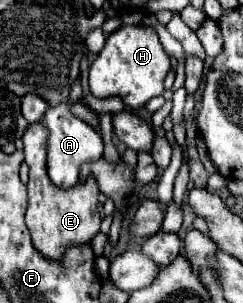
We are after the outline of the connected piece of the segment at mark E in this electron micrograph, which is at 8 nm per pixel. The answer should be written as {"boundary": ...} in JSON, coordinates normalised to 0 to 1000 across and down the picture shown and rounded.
{"boundary":[[[177,399],[119,413],[95,439],[95,505],[103,505],[103,538],[119,545],[119,604],[111,604],[111,703],[103,703],[103,736],[111,756],[128,762],[136,809],[160,822],[202,855],[251,855],[259,822],[276,822],[300,802],[358,802],[407,769],[407,696],[399,696],[399,663],[407,663],[407,617],[383,584],[350,591],[342,604],[325,597],[317,611],[284,624],[226,617],[226,604],[193,578],[193,459],[202,432]]]}

